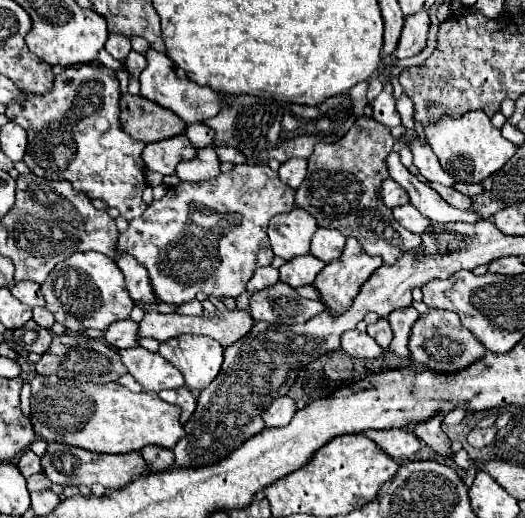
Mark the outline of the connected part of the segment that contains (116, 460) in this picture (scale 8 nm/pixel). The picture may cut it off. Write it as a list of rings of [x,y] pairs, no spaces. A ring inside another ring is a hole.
[[[48,442],[46,454],[40,458],[44,474],[60,486],[92,486],[92,484],[102,484],[104,488],[124,488],[128,482],[134,478],[142,476],[146,472],[146,464],[140,456],[140,452],[130,452],[130,454],[94,454],[82,448],[58,444],[58,442]]]

